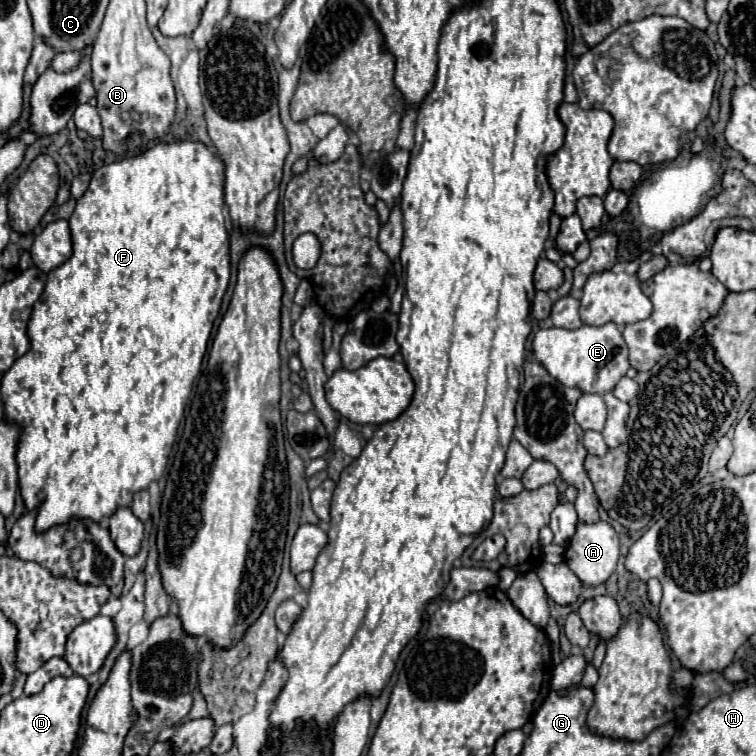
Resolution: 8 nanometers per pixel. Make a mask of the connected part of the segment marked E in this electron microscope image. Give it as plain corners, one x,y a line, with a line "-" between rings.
605,323
601,327
583,325
579,329
539,329
533,339
533,353
537,361
563,385
577,387
583,393
605,395
613,391
617,381
627,373
627,345
623,341
621,329
615,323

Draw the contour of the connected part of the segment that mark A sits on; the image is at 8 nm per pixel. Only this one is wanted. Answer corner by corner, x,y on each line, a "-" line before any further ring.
599,521
595,525
579,523
577,533
573,535
573,539
569,541
569,545
565,549
565,563
579,577
579,581
587,587
599,587
601,583
605,583
609,579
609,575
615,571
617,559
619,559
617,533
613,531
611,525
607,525
603,521

